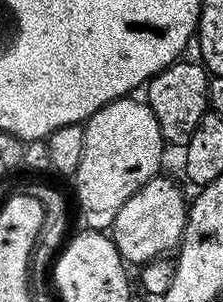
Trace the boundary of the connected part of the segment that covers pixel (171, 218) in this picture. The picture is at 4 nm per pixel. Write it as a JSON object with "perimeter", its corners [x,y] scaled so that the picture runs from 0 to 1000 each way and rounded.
{"perimeter":[[[735,583],[673,589],[632,626],[601,632],[601,646],[583,646],[583,659],[565,659],[493,762],[520,828],[561,868],[592,874],[596,864],[610,884],[686,864],[695,851],[767,841],[803,815],[825,778],[825,742],[843,735],[848,669],[834,652],[825,666],[821,632]]]}

